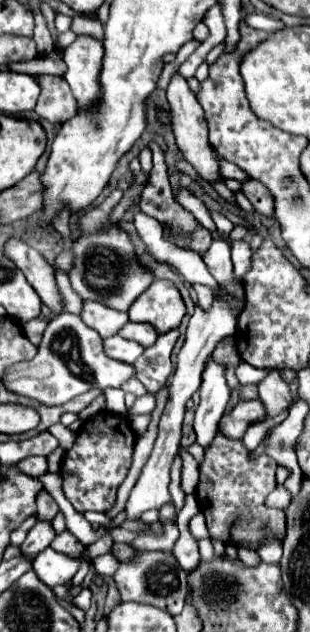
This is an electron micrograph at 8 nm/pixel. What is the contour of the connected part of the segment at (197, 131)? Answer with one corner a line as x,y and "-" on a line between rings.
173,75
169,87
167,87
167,99
169,99
169,105
171,105
171,127
173,127
173,133
175,133
175,139
177,139
177,147
179,151
183,153
183,157
195,167
195,171
199,173
199,177
203,181
207,181
211,187
217,185
217,183
223,183
223,175
219,171
219,155
213,151
209,139
207,139
207,121
205,121
205,111
203,107
199,105
199,101
195,99
193,91
189,89
187,81
181,77
181,75

